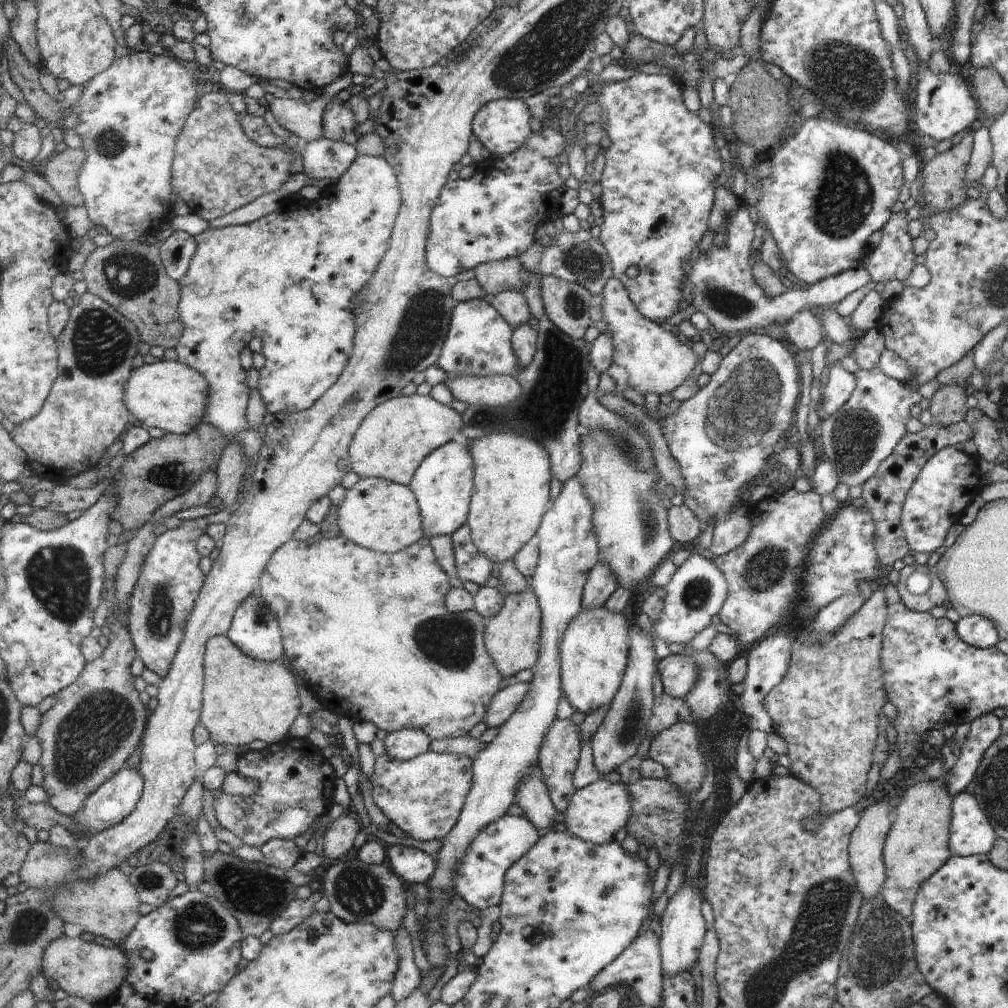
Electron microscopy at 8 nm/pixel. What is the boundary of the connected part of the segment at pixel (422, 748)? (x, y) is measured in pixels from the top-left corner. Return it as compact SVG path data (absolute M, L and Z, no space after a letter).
M403 729L388 733L384 740L385 752L402 761L408 761L431 751L430 736L421 729Z

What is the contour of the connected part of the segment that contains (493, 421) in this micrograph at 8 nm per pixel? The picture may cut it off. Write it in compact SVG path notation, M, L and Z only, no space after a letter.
M545 313L539 318L536 354L527 368L521 368L515 377L523 386L523 396L513 404L491 407L469 405L462 414L462 434L469 440L479 440L483 434L495 432L519 432L531 436L531 440L543 442L547 452L551 452L554 475L562 484L576 476L581 468L581 438L577 426L580 425L579 411L583 402L593 390L590 350L585 340L577 340L564 334Z

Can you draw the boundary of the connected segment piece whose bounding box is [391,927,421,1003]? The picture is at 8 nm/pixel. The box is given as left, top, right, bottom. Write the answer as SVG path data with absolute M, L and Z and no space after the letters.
M401 927L397 932L399 950L402 954L402 963L391 996L396 1002L404 1001L408 999L421 984L421 974L419 974L419 968L415 964L415 956L413 956L413 944L411 944L411 936L409 932Z

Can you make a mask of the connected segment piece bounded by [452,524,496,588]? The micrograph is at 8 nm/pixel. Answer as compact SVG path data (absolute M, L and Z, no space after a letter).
M469 524L452 536L457 562L457 577L479 586L486 586L491 578L491 570L496 566L489 556L475 545Z

